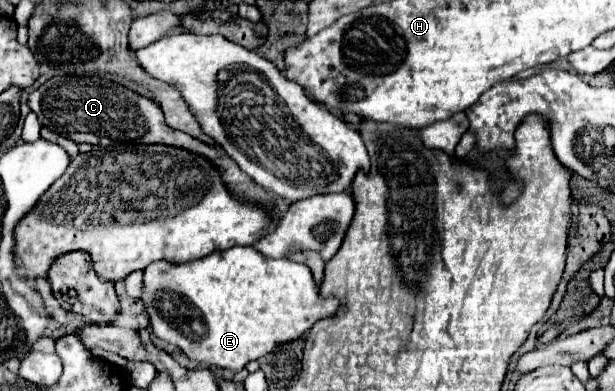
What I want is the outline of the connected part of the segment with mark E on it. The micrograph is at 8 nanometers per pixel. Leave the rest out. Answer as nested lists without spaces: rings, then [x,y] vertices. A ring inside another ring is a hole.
[[[236,246],[226,252],[214,252],[202,260],[176,266],[164,260],[154,262],[144,270],[144,276],[150,276],[150,308],[154,308],[154,312],[148,312],[148,316],[154,334],[168,344],[182,348],[190,360],[230,368],[234,372],[240,372],[248,362],[270,354],[278,344],[302,338],[318,320],[334,316],[340,306],[338,298],[324,298],[320,294],[308,266],[286,258],[266,258],[252,246]]]

